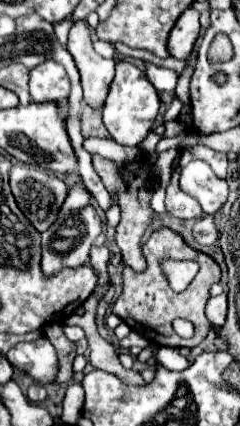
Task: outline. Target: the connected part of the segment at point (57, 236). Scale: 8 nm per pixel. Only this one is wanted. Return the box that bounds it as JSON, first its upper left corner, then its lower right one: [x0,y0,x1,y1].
[41,181,101,277]

